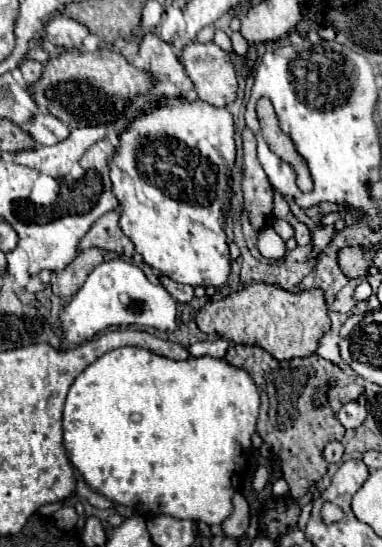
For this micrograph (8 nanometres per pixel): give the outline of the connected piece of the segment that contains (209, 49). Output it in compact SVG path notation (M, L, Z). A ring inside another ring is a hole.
M214 42L188 44L180 54L180 62L182 62L188 78L194 82L194 90L200 100L204 100L212 106L228 106L236 98L236 90L238 90L236 70L234 70L228 54L222 48L218 48Z

